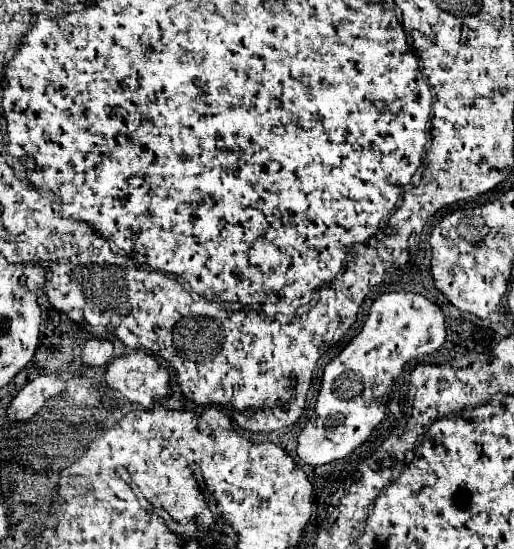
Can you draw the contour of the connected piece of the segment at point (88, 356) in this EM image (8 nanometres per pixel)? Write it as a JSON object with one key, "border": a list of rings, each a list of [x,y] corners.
{"border":[[[91,338],[85,342],[81,352],[81,362],[87,366],[107,366],[113,358],[113,344],[109,340],[97,340]]]}

